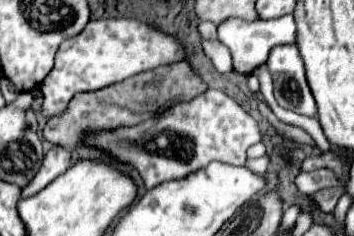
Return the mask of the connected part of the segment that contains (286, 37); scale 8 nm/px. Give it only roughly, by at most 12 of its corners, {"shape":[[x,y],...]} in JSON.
{"shape":[[294,16],[197,21],[203,38],[232,52],[234,70],[252,72],[280,44],[294,44]]}

